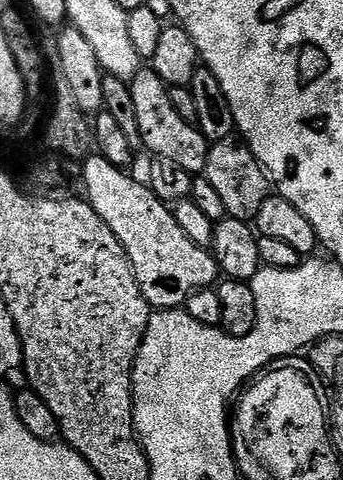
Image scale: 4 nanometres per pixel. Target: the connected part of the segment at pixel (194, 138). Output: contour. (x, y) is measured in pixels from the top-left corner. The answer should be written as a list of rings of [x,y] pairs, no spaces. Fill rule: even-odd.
[[[143,69],[128,85],[132,93],[132,105],[136,107],[136,125],[141,146],[146,146],[159,160],[174,163],[184,169],[191,177],[198,177],[205,172],[211,144],[198,132],[197,126],[176,113],[170,100],[171,88],[152,69]]]

